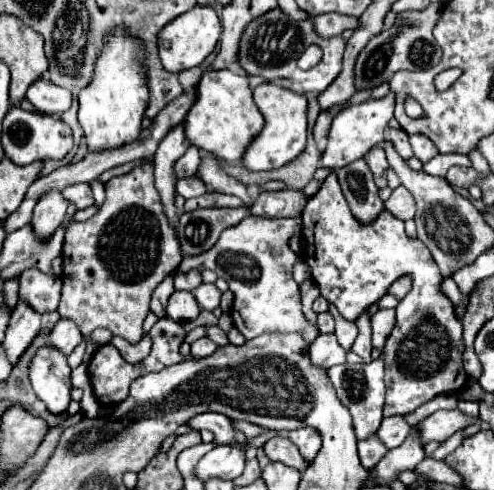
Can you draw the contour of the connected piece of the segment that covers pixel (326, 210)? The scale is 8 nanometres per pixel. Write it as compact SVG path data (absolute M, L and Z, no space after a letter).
M329 173L327 179L321 183L319 191L307 201L303 209L303 229L301 229L307 247L303 251L305 263L311 267L313 281L319 285L321 295L331 301L344 319L355 322L357 317L369 306L376 303L387 292L391 283L401 275L411 275L415 285L411 291L401 299L397 307L397 325L391 333L391 337L385 343L385 387L387 387L387 399L383 417L393 415L407 415L413 413L419 405L433 399L441 393L453 393L465 387L467 373L463 371L463 327L461 321L453 315L453 303L439 291L441 283L441 271L437 271L437 263L433 263L433 257L429 255L429 249L421 241L411 241L405 233L403 221L399 221L395 215L389 215L387 211L381 211L377 221L373 223L359 223L353 219L353 213L349 211L349 205L341 193L341 187L337 183L337 175Z

